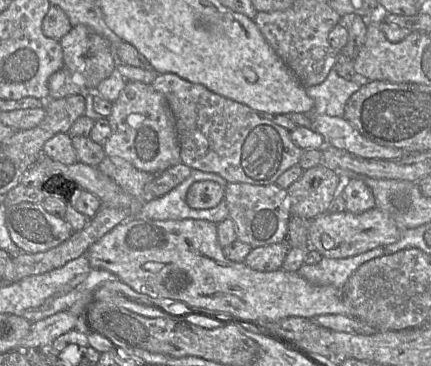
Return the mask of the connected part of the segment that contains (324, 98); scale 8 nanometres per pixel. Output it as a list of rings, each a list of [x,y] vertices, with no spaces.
[[[333,67],[322,83],[306,87],[307,95],[314,101],[313,112],[334,117],[344,116],[350,96],[357,92],[363,83],[360,78],[351,81],[342,78]]]

